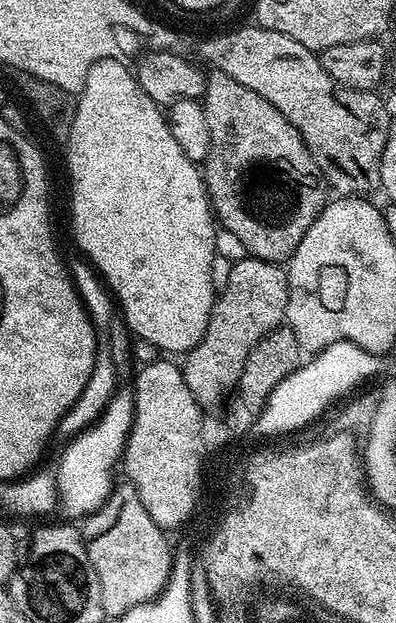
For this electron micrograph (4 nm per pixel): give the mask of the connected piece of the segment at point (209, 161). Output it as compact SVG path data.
M219 71L209 72L206 77L202 104L206 115L206 123L210 127L210 139L212 140L212 149L208 152L208 158L202 163L202 176L204 187L208 190L208 200L212 206L215 220L219 222L222 229L222 224L224 224L225 231L244 248L243 252L247 256L257 257L263 261L287 262L292 252L298 247L298 243L302 243L302 235L306 235L310 223L314 223L314 219L318 219L318 215L326 204L326 196L324 197L326 182L320 174L318 163L310 155L302 135L292 126L290 119L286 119L286 115L282 111L278 111L278 107L274 107L274 103L270 103L262 95L258 95L258 91L254 91L250 87L242 87L242 83L238 83L238 79L230 79L230 75Z

